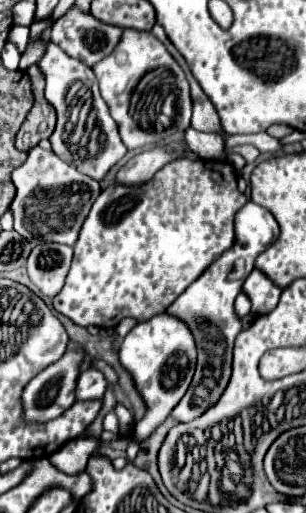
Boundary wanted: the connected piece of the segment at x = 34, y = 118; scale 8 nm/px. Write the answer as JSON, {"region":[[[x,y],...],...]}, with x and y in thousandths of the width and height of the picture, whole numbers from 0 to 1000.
{"region":[[[98,129],[85,144],[105,156],[105,183],[111,183],[111,207],[92,218],[65,257],[52,261],[52,288],[72,296],[92,296],[111,288],[137,269],[163,269],[183,246],[183,218],[144,191],[144,152],[124,129]]]}

